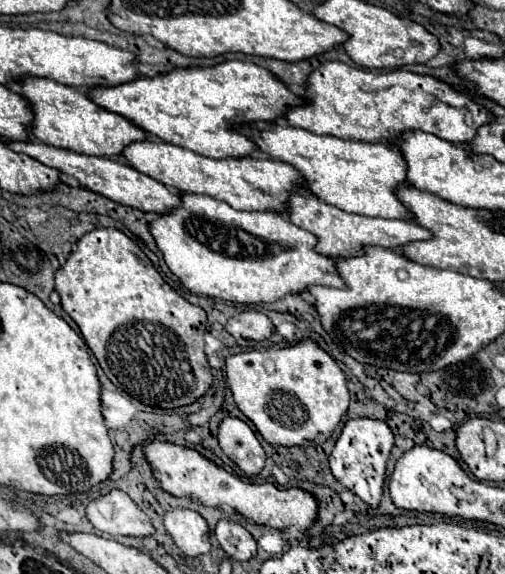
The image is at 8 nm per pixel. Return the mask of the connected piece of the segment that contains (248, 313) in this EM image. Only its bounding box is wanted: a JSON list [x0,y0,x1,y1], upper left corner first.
[227,310,273,340]

